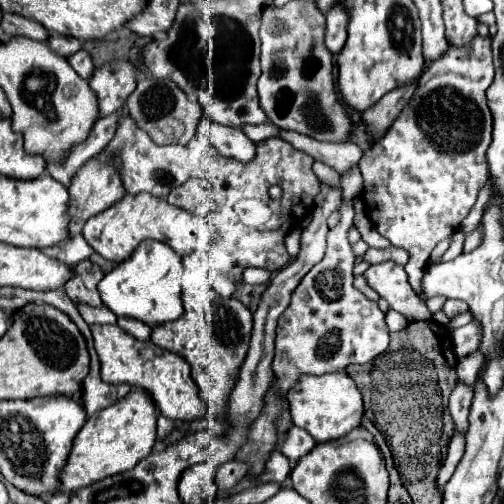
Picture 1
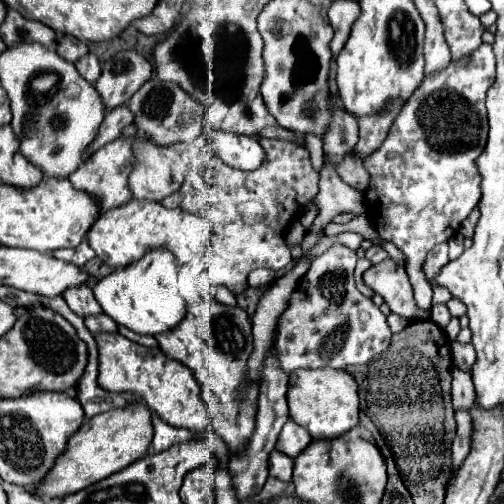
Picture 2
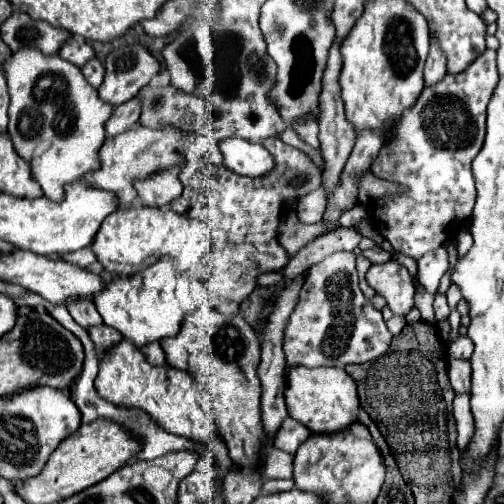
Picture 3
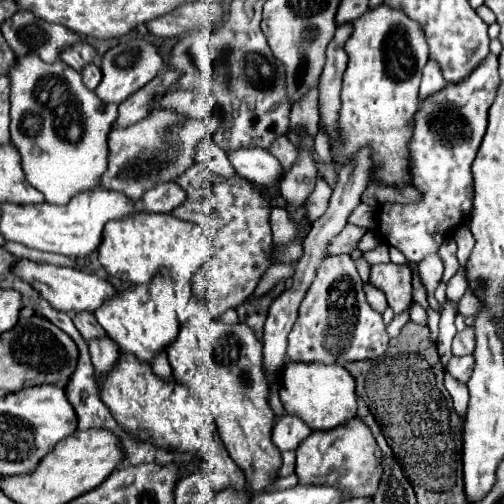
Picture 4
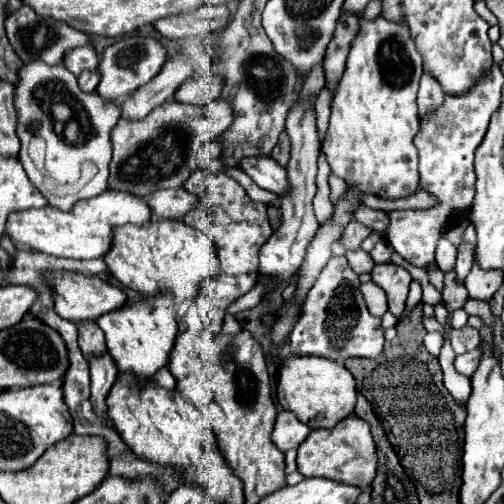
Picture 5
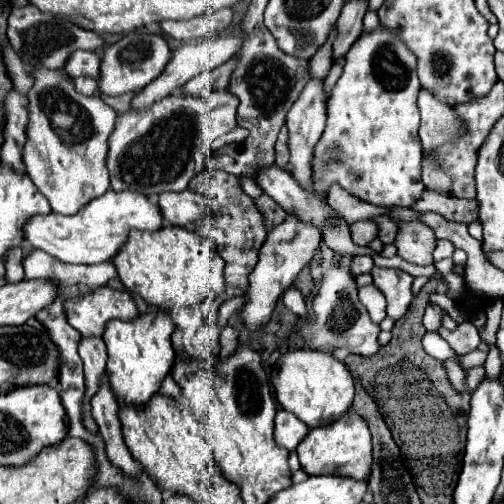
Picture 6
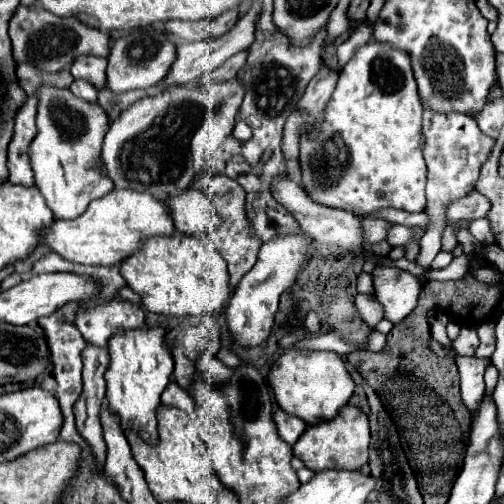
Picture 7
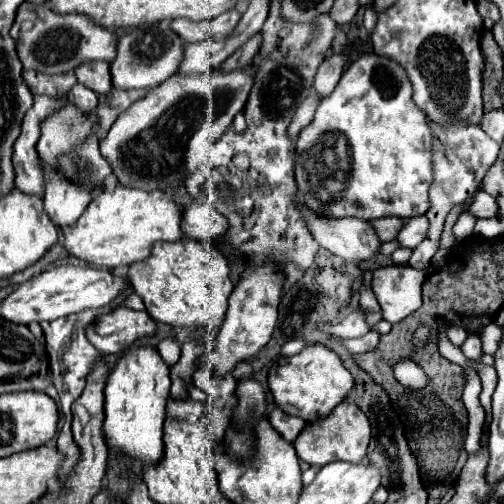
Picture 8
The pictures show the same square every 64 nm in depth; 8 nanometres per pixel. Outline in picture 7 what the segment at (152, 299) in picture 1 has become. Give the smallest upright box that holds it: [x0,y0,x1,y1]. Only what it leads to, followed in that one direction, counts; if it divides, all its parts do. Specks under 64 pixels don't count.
[106,328,174,446]

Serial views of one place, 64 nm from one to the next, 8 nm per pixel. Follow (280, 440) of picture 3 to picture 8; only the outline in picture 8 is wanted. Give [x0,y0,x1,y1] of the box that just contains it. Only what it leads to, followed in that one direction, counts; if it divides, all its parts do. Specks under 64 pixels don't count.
[268,408,306,442]

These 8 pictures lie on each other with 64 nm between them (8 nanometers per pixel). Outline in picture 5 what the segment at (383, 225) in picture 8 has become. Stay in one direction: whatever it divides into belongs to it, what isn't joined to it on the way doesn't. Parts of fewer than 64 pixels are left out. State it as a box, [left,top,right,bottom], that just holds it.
[342,220,372,250]

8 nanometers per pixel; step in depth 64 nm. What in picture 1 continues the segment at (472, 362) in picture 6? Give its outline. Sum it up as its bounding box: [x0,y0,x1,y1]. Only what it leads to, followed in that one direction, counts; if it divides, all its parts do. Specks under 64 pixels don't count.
[448,380,474,432]

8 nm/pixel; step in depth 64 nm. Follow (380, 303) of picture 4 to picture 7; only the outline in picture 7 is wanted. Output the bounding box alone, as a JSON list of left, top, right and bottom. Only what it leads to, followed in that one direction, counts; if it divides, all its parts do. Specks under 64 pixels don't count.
[356,294,384,328]

